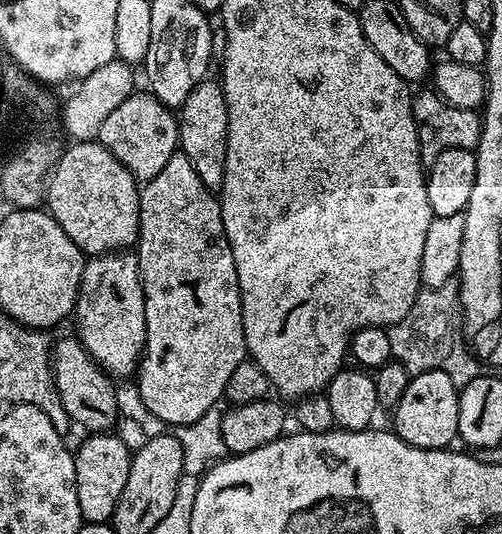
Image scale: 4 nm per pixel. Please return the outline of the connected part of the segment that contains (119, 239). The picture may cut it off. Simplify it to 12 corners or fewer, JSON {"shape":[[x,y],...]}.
{"shape":[[67,145],[45,209],[86,256],[137,243],[139,183]]}

